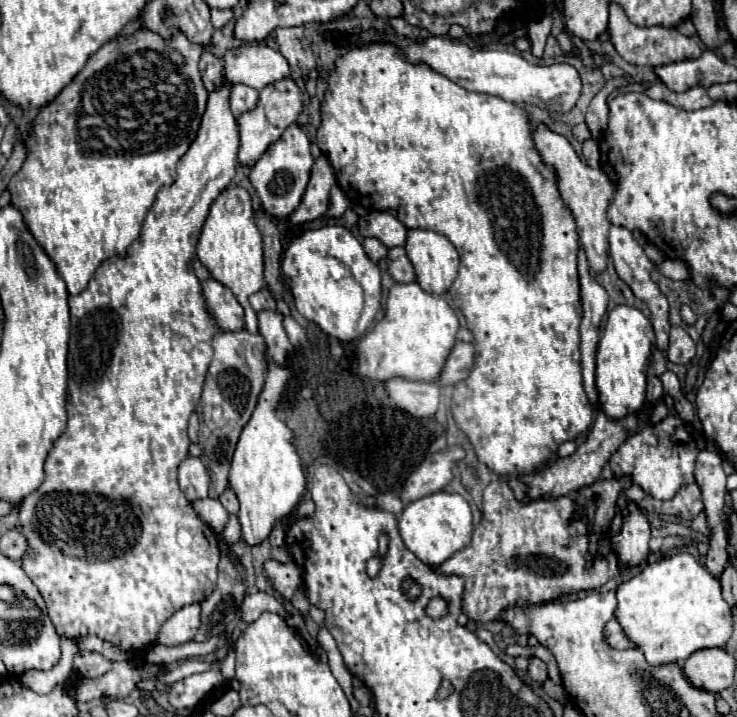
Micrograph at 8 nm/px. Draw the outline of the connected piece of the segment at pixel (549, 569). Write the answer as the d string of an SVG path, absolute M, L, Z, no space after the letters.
M494 479L484 489L482 521L474 529L472 543L438 567L440 573L462 575L466 579L464 605L462 605L464 613L476 623L490 623L490 621L500 621L500 613L514 605L528 607L528 605L548 603L560 595L602 587L610 579L608 563L606 559L596 557L592 569L586 573L586 559L584 559L588 551L586 525L584 521L576 521L574 525L568 525L568 517L572 517L572 513L574 513L574 503L568 497L558 497L554 501L538 499L528 505L522 505L512 495L512 489L508 487L506 479Z

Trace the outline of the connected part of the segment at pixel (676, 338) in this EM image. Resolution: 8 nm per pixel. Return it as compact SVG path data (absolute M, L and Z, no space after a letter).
M672 325L670 329L670 347L668 347L668 359L672 363L690 363L696 355L696 345L690 339L690 335L682 329Z

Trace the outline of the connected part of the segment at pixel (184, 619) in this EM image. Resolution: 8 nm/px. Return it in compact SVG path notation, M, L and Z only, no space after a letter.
M200 603L186 605L178 609L160 629L158 641L160 645L182 645L192 641L200 627Z

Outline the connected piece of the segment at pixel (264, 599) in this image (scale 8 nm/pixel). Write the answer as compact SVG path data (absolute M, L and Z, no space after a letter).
M256 593L256 595L246 595L244 603L242 603L242 621L246 623L252 623L260 617L260 613L264 611L272 611L272 613L278 613L282 615L284 619L290 617L290 613L284 609L284 601L282 599L276 599L276 597L270 597L266 593Z

